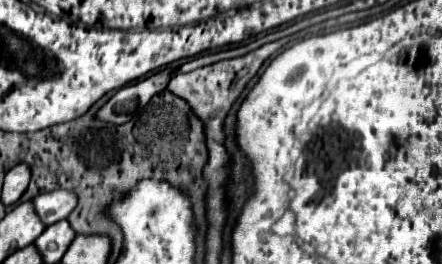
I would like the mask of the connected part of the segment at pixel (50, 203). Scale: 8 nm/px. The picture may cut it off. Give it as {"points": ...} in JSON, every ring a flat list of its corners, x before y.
{"points":[[66,189,48,191,48,193,38,195,34,199,36,211,38,211,38,215,40,215,44,225,52,225,56,221,66,219,72,213,72,209,76,207,76,203,78,203,76,193,66,191]]}

